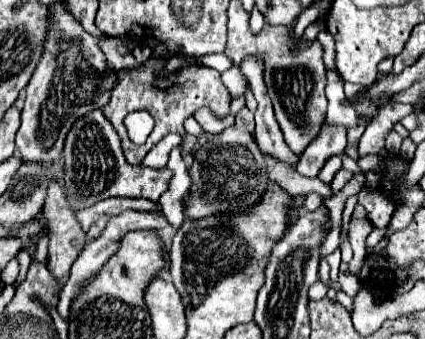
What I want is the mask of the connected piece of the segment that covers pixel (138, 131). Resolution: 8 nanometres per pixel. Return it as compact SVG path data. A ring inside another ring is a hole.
M146 110L132 112L126 116L124 124L130 140L136 145L142 145L154 128L154 119Z

